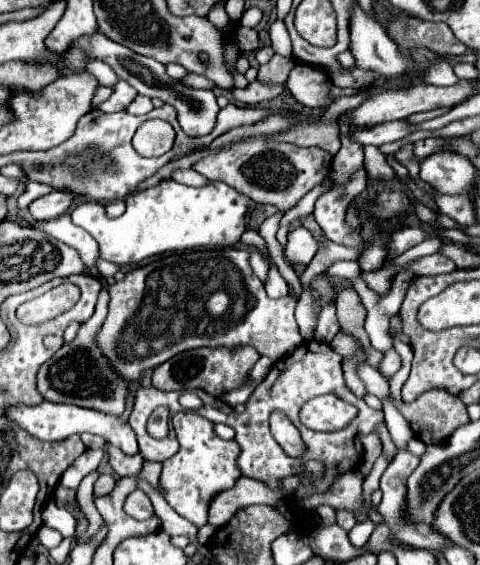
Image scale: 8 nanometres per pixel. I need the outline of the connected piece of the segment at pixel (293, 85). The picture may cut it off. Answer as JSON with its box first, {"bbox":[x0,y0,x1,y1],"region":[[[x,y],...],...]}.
{"bbox":[286,64,332,108],"region":[[[296,64],[290,70],[290,78],[288,78],[286,86],[292,92],[292,96],[304,106],[328,108],[332,104],[332,98],[330,98],[332,84],[316,68],[312,70],[310,66]]]}

